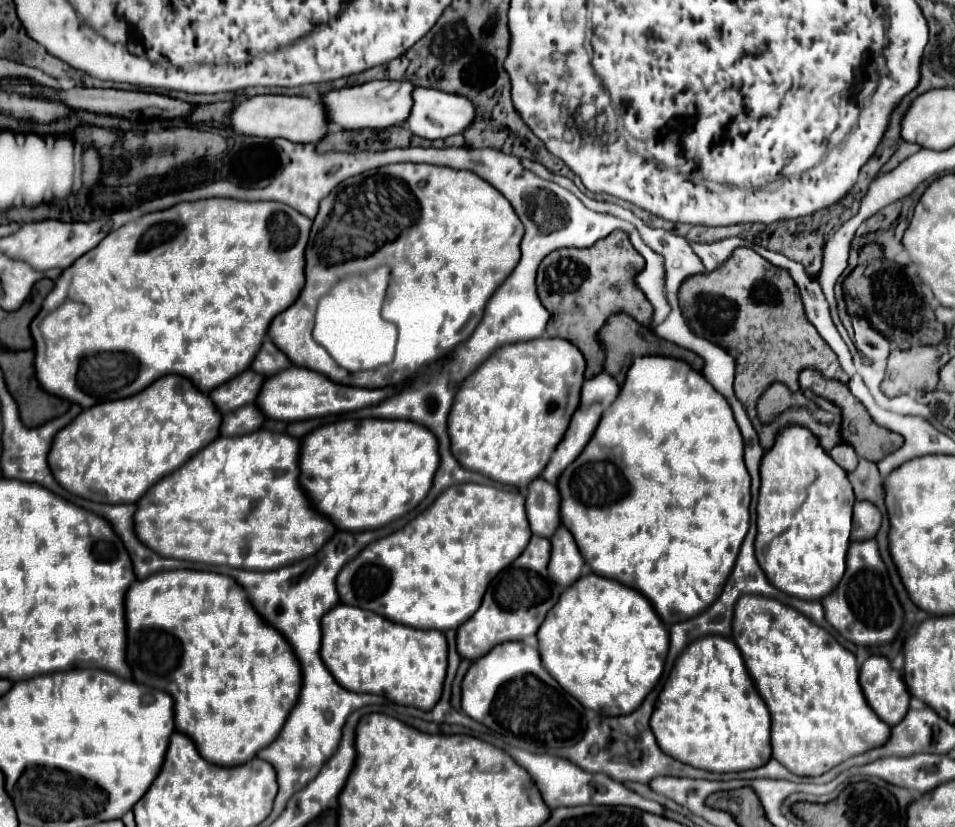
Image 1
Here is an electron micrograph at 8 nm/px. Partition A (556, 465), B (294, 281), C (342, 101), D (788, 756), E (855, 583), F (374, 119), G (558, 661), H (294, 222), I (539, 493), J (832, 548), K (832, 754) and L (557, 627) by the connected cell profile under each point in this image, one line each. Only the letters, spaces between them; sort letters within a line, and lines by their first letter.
A
B H
C F
D K
E
G L
I
J

